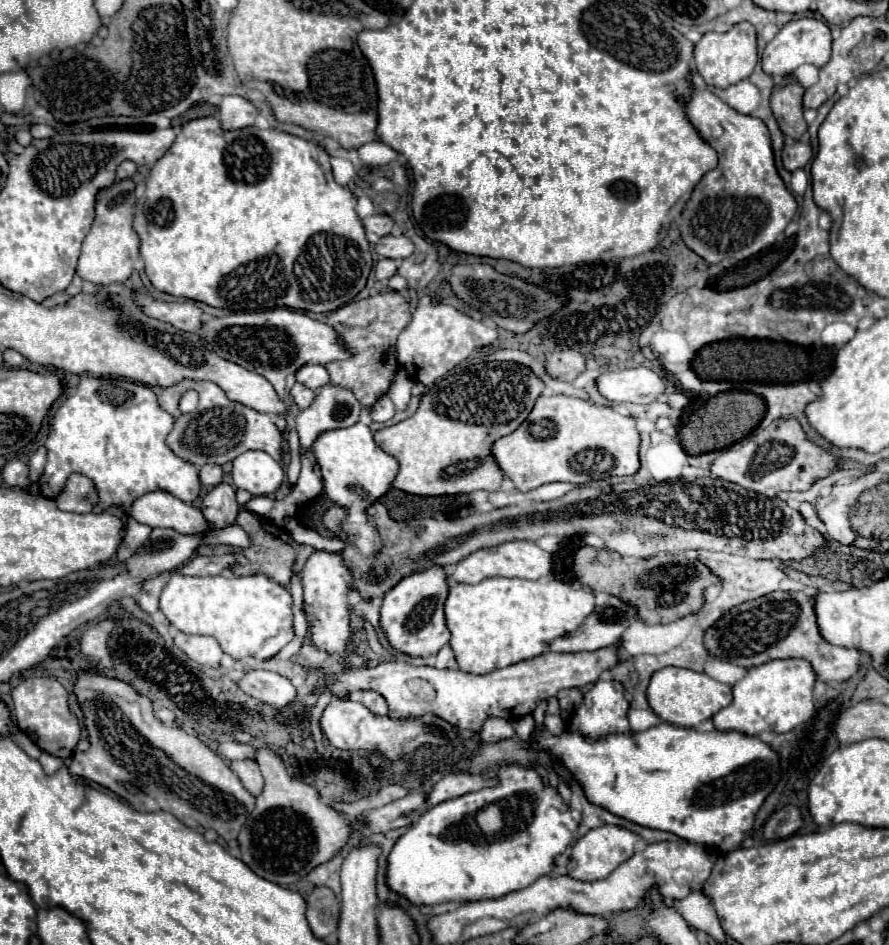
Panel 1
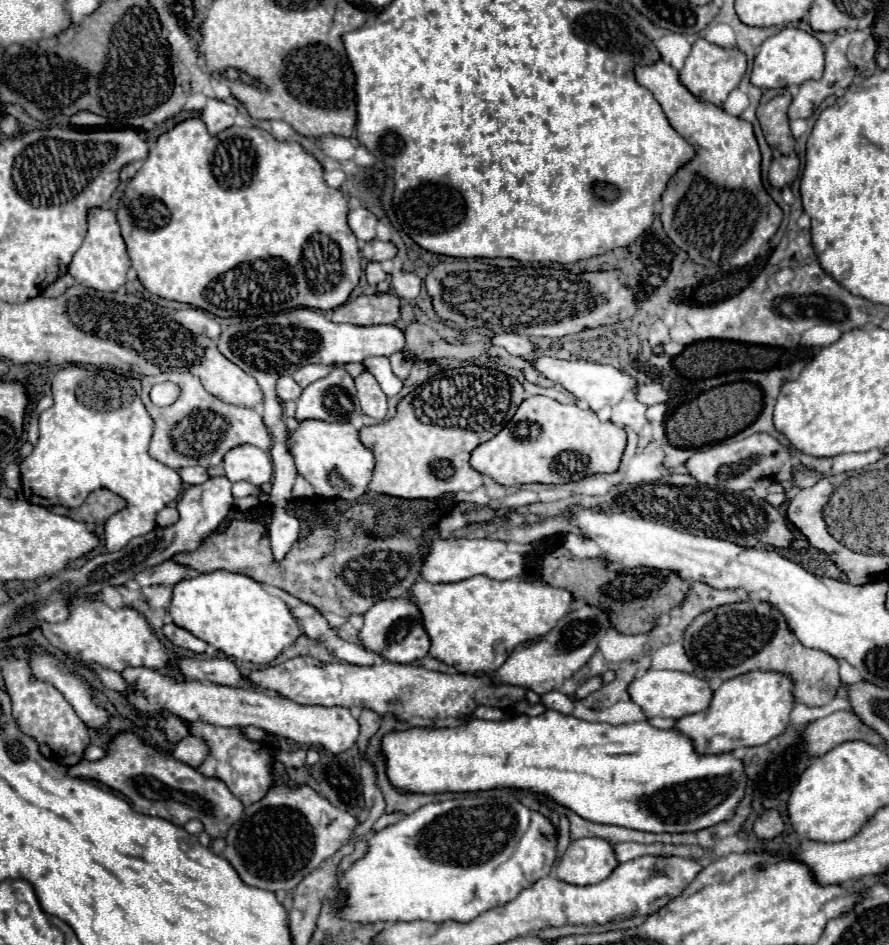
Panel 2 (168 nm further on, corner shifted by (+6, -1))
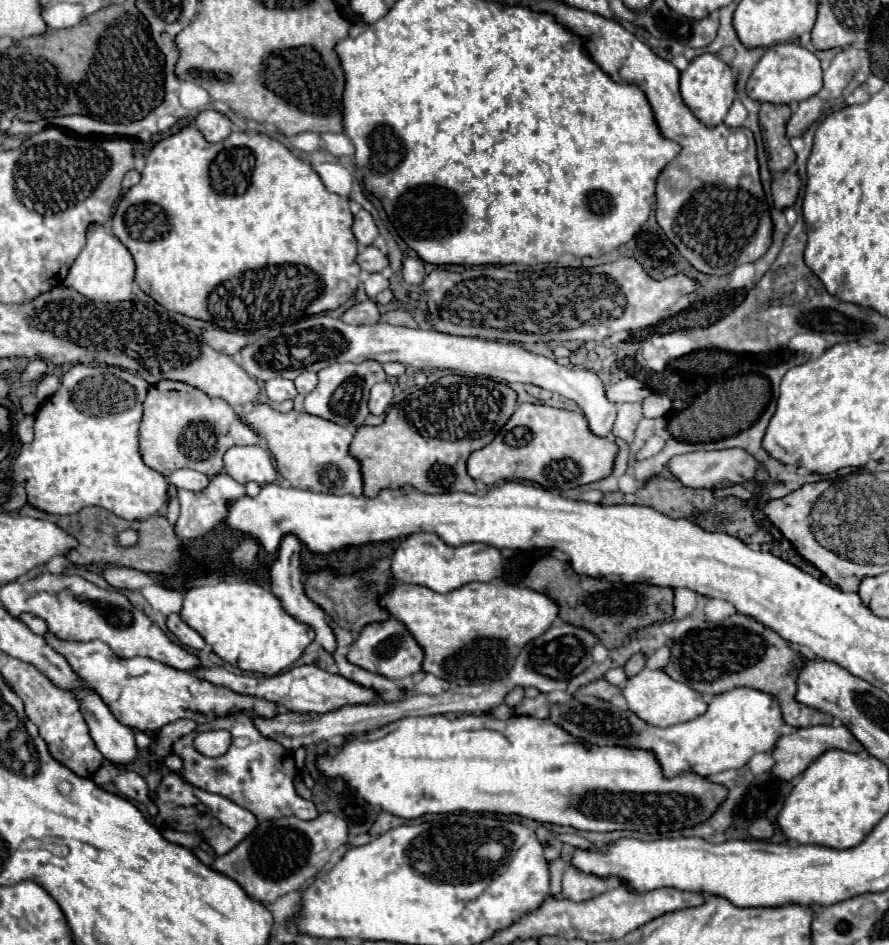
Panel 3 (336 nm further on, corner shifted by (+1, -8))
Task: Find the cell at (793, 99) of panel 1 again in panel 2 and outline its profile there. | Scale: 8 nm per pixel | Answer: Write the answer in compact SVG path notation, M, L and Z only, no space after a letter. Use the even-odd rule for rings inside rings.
M780 94L758 106L758 120L764 130L766 142L780 150L782 154L790 154L794 150L794 136L790 132L788 106L792 102L790 94Z

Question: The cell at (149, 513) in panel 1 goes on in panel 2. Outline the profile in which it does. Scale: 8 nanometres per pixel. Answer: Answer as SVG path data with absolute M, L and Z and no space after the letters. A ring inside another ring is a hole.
M166 506L162 508L158 514L156 514L156 524L158 526L170 526L170 524L176 524L178 522L178 510L176 506Z

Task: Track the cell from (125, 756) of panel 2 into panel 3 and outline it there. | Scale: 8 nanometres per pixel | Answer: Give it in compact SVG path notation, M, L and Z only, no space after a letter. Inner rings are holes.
M171 773L161 779L161 785L157 789L155 805L159 807L157 817L153 817L155 827L159 829L175 829L175 831L187 831L187 833L199 833L217 855L229 853L235 845L239 845L247 835L251 835L259 821L251 811L245 811L237 803L209 793L201 791L189 783L185 783L177 773Z

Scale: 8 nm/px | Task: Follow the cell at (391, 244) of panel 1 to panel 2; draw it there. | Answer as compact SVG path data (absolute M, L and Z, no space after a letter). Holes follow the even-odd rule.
M370 240L362 248L362 256L368 262L384 262L392 260L398 254L398 248L392 242L382 242L382 240Z

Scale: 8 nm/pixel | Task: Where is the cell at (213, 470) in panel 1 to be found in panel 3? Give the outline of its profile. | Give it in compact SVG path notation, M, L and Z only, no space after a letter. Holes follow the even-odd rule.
M177 469L169 475L169 483L179 487L179 489L189 489L189 491L201 491L207 487L209 483L209 477L199 473L199 471L193 471L193 469Z

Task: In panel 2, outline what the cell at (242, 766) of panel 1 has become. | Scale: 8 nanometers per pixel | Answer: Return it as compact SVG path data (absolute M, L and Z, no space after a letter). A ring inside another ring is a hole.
M192 724L190 734L200 736L208 742L210 754L198 766L204 776L216 776L226 782L230 792L244 804L254 804L260 800L268 788L272 786L272 772L270 772L270 744L246 740L240 734L240 728L216 728L210 724Z

